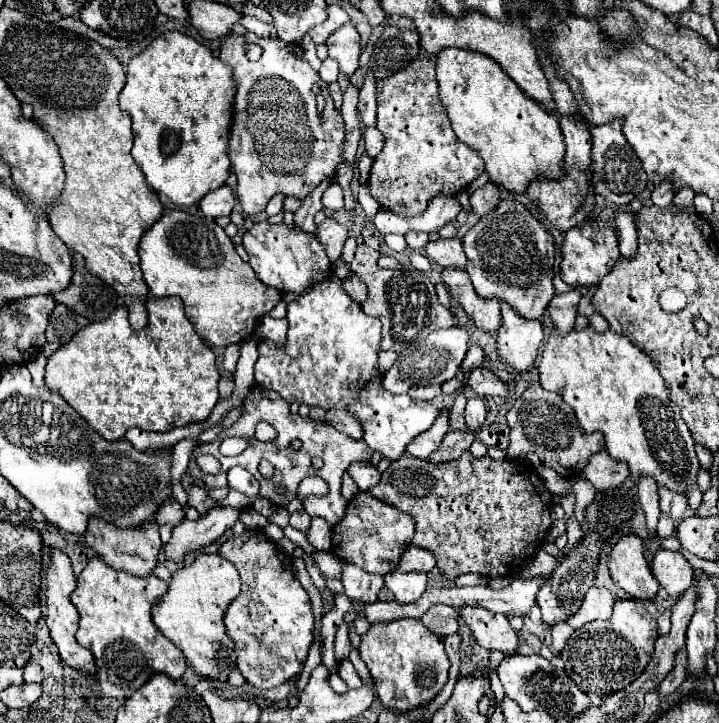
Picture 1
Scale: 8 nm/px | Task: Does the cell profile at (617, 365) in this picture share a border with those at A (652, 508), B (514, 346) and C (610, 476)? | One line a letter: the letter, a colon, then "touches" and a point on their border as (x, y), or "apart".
A: touches (646, 477)
B: touches (539, 350)
C: touches (619, 461)

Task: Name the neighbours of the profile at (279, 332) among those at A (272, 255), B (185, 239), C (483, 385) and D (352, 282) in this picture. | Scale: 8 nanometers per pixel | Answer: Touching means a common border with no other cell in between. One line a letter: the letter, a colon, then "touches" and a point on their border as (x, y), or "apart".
A: apart
B: touches (258, 321)
C: apart
D: apart

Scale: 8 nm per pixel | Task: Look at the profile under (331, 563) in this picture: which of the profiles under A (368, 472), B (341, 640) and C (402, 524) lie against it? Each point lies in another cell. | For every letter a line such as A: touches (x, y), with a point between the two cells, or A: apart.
A: apart
B: apart
C: touches (338, 557)

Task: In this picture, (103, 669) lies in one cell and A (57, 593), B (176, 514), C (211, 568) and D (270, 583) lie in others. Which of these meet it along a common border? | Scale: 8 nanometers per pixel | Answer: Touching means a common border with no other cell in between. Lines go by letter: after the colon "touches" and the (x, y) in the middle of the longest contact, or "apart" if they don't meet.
A: touches (78, 627)
B: apart
C: touches (162, 633)
D: apart

